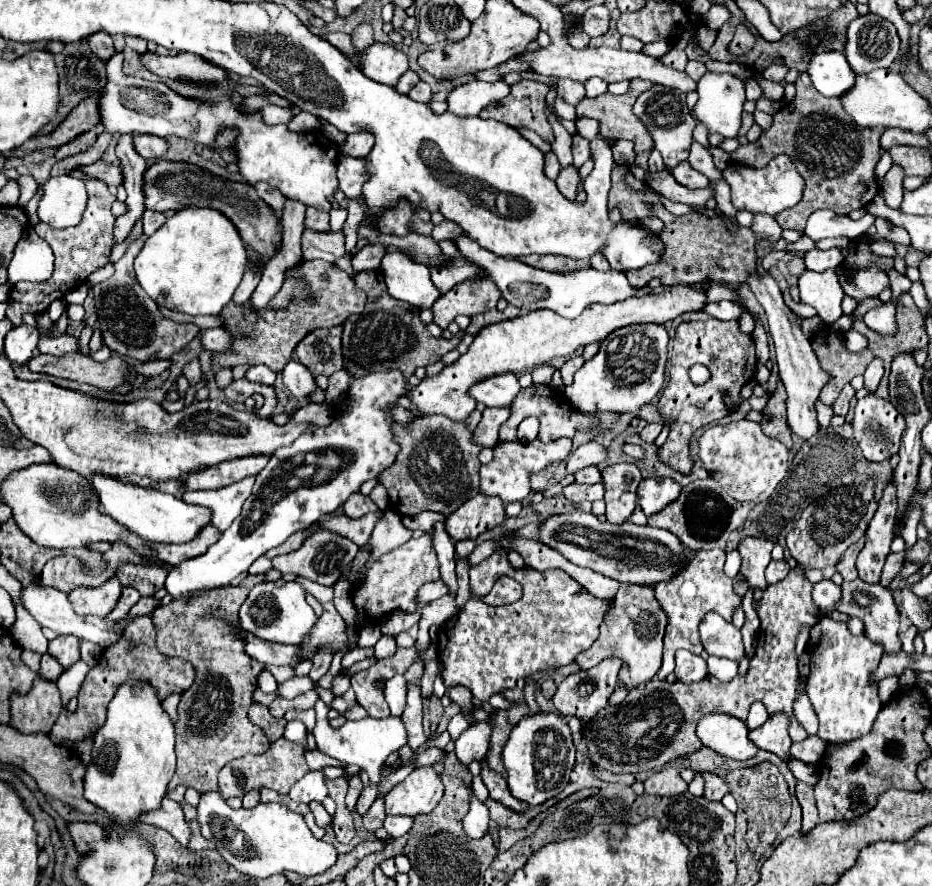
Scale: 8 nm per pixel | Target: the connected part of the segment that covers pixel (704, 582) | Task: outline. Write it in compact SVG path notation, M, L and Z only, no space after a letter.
M695 550L685 566L675 572L665 582L653 584L655 598L661 604L663 612L667 614L667 630L663 636L663 666L657 672L659 680L665 680L667 674L673 672L675 666L675 652L679 648L689 648L693 654L701 654L701 640L699 640L699 624L707 612L717 612L725 620L731 620L733 610L741 604L741 598L733 592L731 578L723 572L725 552L723 550Z

